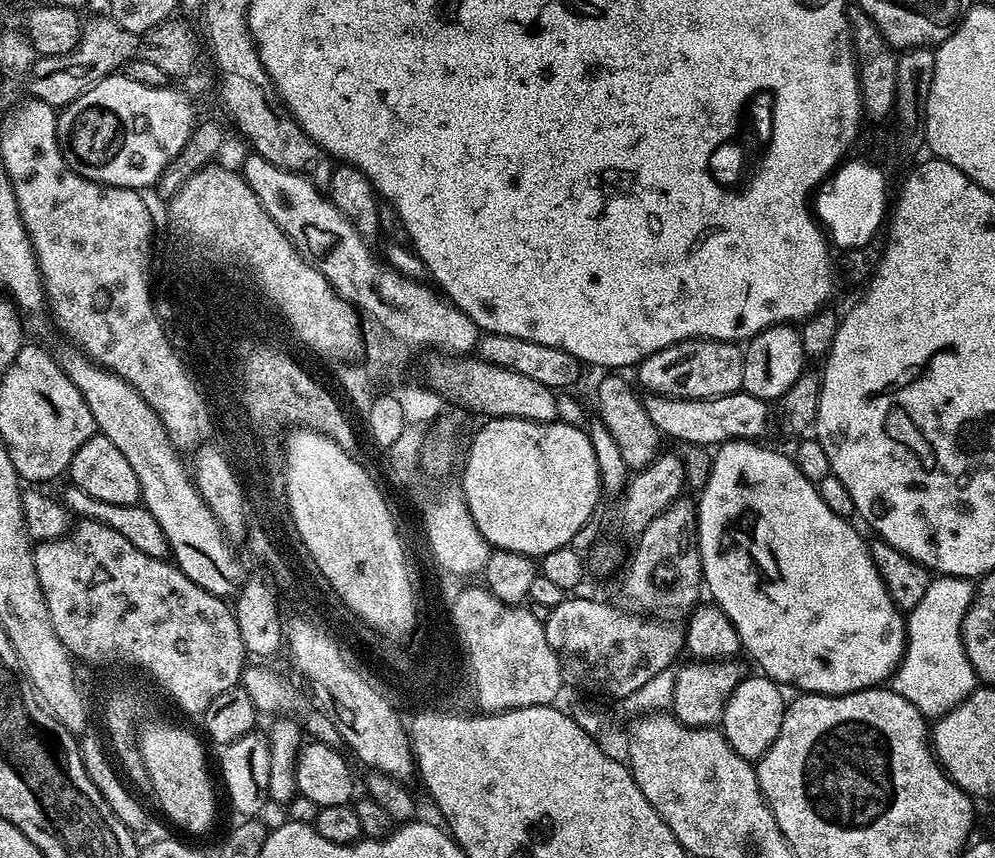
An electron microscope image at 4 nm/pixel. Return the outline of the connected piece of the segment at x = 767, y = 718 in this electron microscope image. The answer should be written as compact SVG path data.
M755 674L745 675L740 683L728 694L722 713L722 735L730 747L739 756L749 762L759 761L767 748L772 745L778 730L784 721L786 699L781 685L771 680L769 676Z

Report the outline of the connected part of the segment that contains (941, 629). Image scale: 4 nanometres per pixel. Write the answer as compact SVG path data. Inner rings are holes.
M945 576L933 579L922 602L906 616L906 643L904 657L890 677L892 691L902 694L928 718L946 715L978 687L976 671L964 649L960 628L972 604L974 584L963 576Z

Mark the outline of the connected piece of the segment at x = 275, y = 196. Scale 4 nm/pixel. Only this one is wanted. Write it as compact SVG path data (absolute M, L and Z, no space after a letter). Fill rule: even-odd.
M252 152L243 159L242 175L254 190L255 196L261 200L264 208L293 243L301 243L300 240L303 239L305 244L303 247L306 250L308 248L307 253L312 256L320 253L320 250L324 250L330 244L330 238L326 236L326 232L312 226L312 218L316 214L314 208L318 210L324 208L327 199L318 192L315 184L304 176L305 173L278 168L261 155Z

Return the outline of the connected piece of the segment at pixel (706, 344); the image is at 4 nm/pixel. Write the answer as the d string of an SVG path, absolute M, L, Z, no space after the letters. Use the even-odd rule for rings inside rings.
M684 340L641 360L638 365L640 380L648 384L649 393L682 400L713 400L729 396L744 386L744 352L738 349L736 344L724 344L720 340Z

